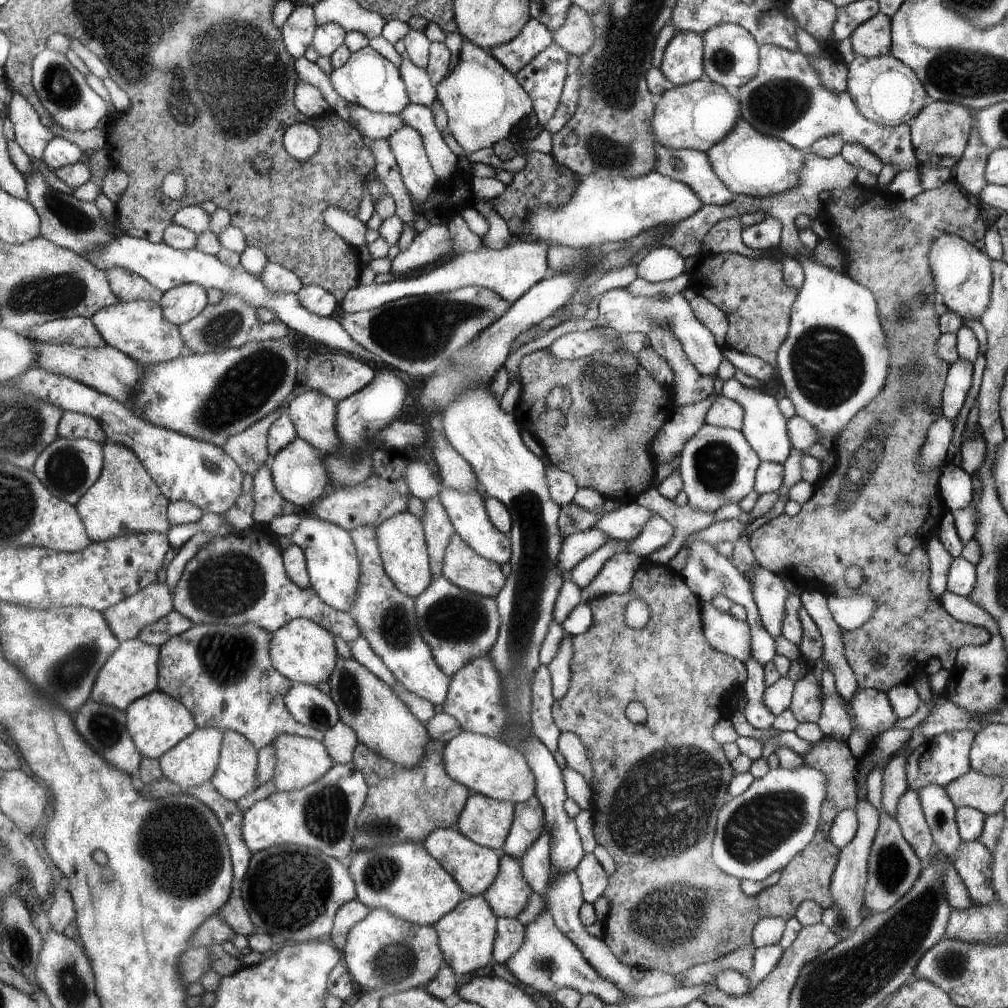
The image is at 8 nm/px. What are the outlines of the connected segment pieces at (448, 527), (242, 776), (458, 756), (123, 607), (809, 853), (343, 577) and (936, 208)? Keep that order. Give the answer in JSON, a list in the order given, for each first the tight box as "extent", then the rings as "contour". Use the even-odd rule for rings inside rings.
[{"extent":[420,495,455,578],"contour":[[[437,495],[434,498],[422,500],[425,512],[420,518],[423,521],[424,536],[427,538],[428,559],[430,560],[432,578],[442,576],[444,550],[448,546],[451,535],[455,532],[447,512]]]},{"extent":[211,732,257,802],"contour":[[[223,732],[220,766],[211,780],[221,796],[236,802],[255,788],[257,751],[241,733]]]},{"extent":[443,731,535,804],"contour":[[[461,731],[445,743],[443,760],[448,775],[459,784],[465,785],[471,793],[514,804],[533,796],[535,780],[524,756],[517,749],[497,739]]]},{"extent":[103,579,175,642],"contour":[[[165,579],[124,598],[103,614],[121,642],[137,639],[141,631],[175,610],[173,590]]]},{"extent":[552,560,859,977],"contour":[[[645,560],[638,566],[638,569],[633,574],[629,590],[622,595],[604,594],[592,599],[589,599],[586,604],[592,612],[592,621],[588,629],[580,635],[575,635],[572,638],[572,657],[569,663],[570,672],[568,674],[568,687],[557,693],[552,707],[552,717],[555,726],[562,733],[563,731],[574,732],[585,747],[591,768],[592,780],[589,786],[592,792],[589,810],[593,819],[593,834],[597,845],[601,845],[613,859],[615,863],[614,872],[608,877],[608,884],[604,888],[603,895],[609,903],[609,912],[604,920],[604,937],[602,940],[609,947],[609,950],[620,960],[621,963],[627,965],[630,969],[650,971],[653,969],[660,970],[672,977],[677,977],[688,968],[695,967],[701,963],[720,959],[723,955],[728,955],[730,952],[739,947],[749,946],[752,942],[752,928],[755,923],[763,917],[779,917],[784,921],[789,920],[794,916],[797,906],[804,900],[812,900],[822,909],[827,908],[832,903],[831,892],[829,886],[831,882],[832,872],[836,868],[836,863],[839,862],[839,849],[832,843],[828,830],[835,821],[836,816],[845,809],[853,809],[858,801],[855,796],[857,786],[857,764],[859,759],[856,759],[851,751],[843,746],[837,746],[829,742],[824,742],[825,747],[807,751],[802,756],[802,762],[820,770],[828,778],[827,796],[824,798],[823,806],[820,808],[819,826],[816,828],[812,842],[804,848],[803,851],[797,852],[787,866],[780,870],[780,877],[774,885],[764,888],[755,896],[747,896],[741,889],[741,881],[736,877],[731,877],[725,874],[720,868],[717,868],[716,863],[712,860],[712,840],[715,838],[716,820],[719,817],[720,808],[724,806],[723,796],[728,791],[728,784],[735,774],[732,771],[730,761],[725,758],[721,745],[713,740],[712,730],[713,725],[722,717],[731,716],[733,710],[730,704],[725,701],[724,695],[736,687],[741,688],[747,678],[747,670],[744,664],[717,650],[711,650],[708,642],[703,638],[704,634],[699,632],[699,598],[689,590],[689,587],[683,582],[679,574],[675,574],[674,570],[668,565],[659,566],[659,564],[647,562],[645,568]],[[631,599],[641,599],[646,602],[649,609],[649,618],[647,622],[638,629],[631,628],[624,623],[624,616],[621,614],[621,608],[624,608]],[[631,701],[641,702],[646,710],[646,719],[642,724],[631,724],[625,718],[625,706]]]},{"extent":[289,517,360,614],"contour":[[[303,517],[289,538],[303,551],[310,587],[326,605],[348,614],[359,589],[360,576],[359,555],[351,534],[329,521]]]},{"extent":[748,178,987,692],"contour":[[[952,178],[947,179],[939,188],[929,189],[928,191],[921,191],[919,194],[913,196],[910,199],[901,199],[897,196],[887,192],[886,190],[877,190],[877,188],[865,188],[861,187],[855,182],[844,189],[835,189],[830,191],[831,200],[823,202],[823,212],[827,219],[833,222],[833,230],[835,236],[833,240],[835,242],[841,242],[842,253],[846,264],[844,265],[844,272],[848,274],[854,281],[864,285],[869,292],[876,299],[877,312],[879,313],[880,323],[883,325],[884,335],[887,337],[887,346],[890,354],[890,363],[888,368],[888,376],[885,379],[884,387],[877,393],[877,396],[871,399],[860,411],[857,411],[851,419],[848,420],[848,424],[841,430],[839,437],[835,440],[835,447],[833,452],[835,454],[835,462],[827,472],[826,476],[823,476],[814,487],[813,494],[800,505],[800,509],[797,515],[787,516],[784,512],[775,518],[769,519],[767,522],[756,528],[748,538],[748,545],[751,553],[755,557],[759,567],[772,572],[773,574],[779,575],[780,572],[787,577],[795,578],[809,578],[811,584],[815,590],[821,591],[825,596],[833,595],[836,597],[846,597],[849,595],[864,595],[869,593],[875,601],[876,607],[871,618],[859,628],[854,631],[843,631],[842,632],[842,645],[844,648],[844,655],[853,671],[856,678],[856,683],[859,688],[864,689],[877,689],[881,692],[887,692],[889,687],[895,687],[896,684],[903,682],[912,682],[914,678],[923,672],[923,668],[927,666],[927,662],[931,659],[937,659],[943,669],[950,671],[956,663],[956,652],[959,648],[965,645],[982,645],[987,639],[987,632],[985,629],[968,625],[958,620],[955,620],[949,613],[945,612],[945,609],[939,602],[932,601],[930,597],[930,590],[928,587],[928,580],[930,577],[930,568],[928,556],[925,554],[925,550],[914,548],[909,554],[903,554],[896,548],[897,540],[903,535],[911,535],[916,539],[928,539],[931,537],[931,532],[935,530],[938,525],[940,518],[945,514],[947,510],[943,504],[942,498],[939,494],[938,489],[938,470],[939,467],[932,469],[931,471],[921,471],[915,469],[914,462],[920,460],[920,448],[925,444],[928,428],[939,419],[943,414],[942,412],[942,400],[944,390],[944,380],[947,378],[948,364],[943,360],[940,360],[933,351],[933,345],[940,335],[940,330],[937,330],[937,313],[933,310],[933,281],[929,274],[929,267],[927,266],[927,252],[931,251],[932,242],[943,233],[949,233],[951,235],[957,235],[967,242],[973,244],[976,240],[983,238],[985,234],[985,226],[983,225],[983,218],[979,215],[977,209],[977,201],[972,199],[959,187],[957,182]],[[848,566],[859,566],[863,571],[863,581],[856,589],[849,588],[845,583],[843,573]],[[876,657],[882,657],[882,661],[877,664]]]}]

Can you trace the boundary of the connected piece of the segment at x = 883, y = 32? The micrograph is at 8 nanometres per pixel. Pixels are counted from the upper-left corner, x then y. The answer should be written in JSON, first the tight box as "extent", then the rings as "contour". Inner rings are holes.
{"extent":[849,12,891,57],"contour":[[[877,12],[849,36],[853,52],[864,57],[887,55],[891,50],[891,20]]]}

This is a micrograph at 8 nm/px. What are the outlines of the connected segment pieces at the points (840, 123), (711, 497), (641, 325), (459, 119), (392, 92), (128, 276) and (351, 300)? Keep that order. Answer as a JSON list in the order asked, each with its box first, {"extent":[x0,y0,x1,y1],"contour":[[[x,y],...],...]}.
[{"extent":[733,45,919,172],"contour":[[[773,45],[760,46],[757,74],[733,91],[740,101],[740,116],[757,132],[784,140],[793,148],[807,150],[817,139],[839,135],[845,143],[861,145],[883,165],[896,167],[896,172],[919,167],[912,137],[906,123],[885,126],[868,121],[847,91],[835,91],[821,84],[807,56],[798,50],[788,51]]]},{"extent":[677,425,759,513],"contour":[[[701,425],[683,445],[678,456],[677,471],[682,480],[681,490],[692,509],[714,513],[723,504],[738,502],[753,491],[754,476],[759,457],[753,452],[741,431],[727,427]]]},{"extent":[502,287,724,384],"contour":[[[615,287],[601,293],[599,302],[597,302],[597,308],[597,318],[587,320],[581,317],[575,318],[575,320],[565,320],[550,328],[543,336],[528,341],[512,351],[505,359],[505,362],[503,362],[502,369],[507,374],[508,383],[510,384],[514,376],[517,374],[519,367],[518,362],[524,355],[530,354],[536,350],[548,348],[551,342],[567,332],[583,332],[597,326],[609,327],[617,333],[646,334],[646,332],[649,332],[654,327],[661,327],[664,325],[665,327],[668,327],[669,332],[675,334],[687,360],[691,362],[695,367],[695,370],[703,376],[714,376],[714,372],[717,370],[717,367],[720,366],[721,359],[724,358],[724,353],[722,353],[720,347],[717,346],[713,334],[711,334],[711,332],[709,332],[709,330],[697,320],[687,299],[680,293],[668,297],[664,295],[653,295],[650,297],[641,295],[633,296],[626,289]]]},{"extent":[435,39,533,154],"contour":[[[467,39],[461,40],[458,60],[452,72],[435,85],[439,100],[447,116],[446,128],[454,136],[465,154],[490,147],[498,140],[508,138],[509,130],[525,118],[533,120],[533,105],[529,95],[498,60],[489,52]]]},{"extent":[328,46,410,115],"contour":[[[369,46],[353,51],[343,66],[332,69],[328,75],[335,92],[343,100],[351,105],[359,105],[368,111],[397,115],[410,103],[399,68]]]},{"extent":[105,267,165,304],"contour":[[[113,267],[105,272],[108,273],[113,292],[120,298],[120,302],[149,301],[160,304],[165,294],[151,284],[150,280],[126,268]]]},{"extent":[340,241,547,313],"contour":[[[515,241],[499,250],[487,248],[482,243],[476,251],[462,251],[457,255],[450,254],[449,259],[435,264],[429,270],[417,276],[395,276],[386,283],[376,285],[357,285],[349,290],[340,300],[340,308],[345,313],[368,311],[382,304],[415,295],[435,295],[461,287],[475,285],[483,287],[488,293],[497,294],[510,303],[516,301],[537,281],[547,277],[546,246],[541,243]]]}]

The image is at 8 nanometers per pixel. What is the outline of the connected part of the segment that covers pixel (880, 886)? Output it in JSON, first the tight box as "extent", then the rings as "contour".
{"extent":[864,768,923,914],"contour":[[[871,768],[866,776],[866,795],[864,798],[871,802],[880,813],[880,826],[876,832],[875,842],[868,854],[867,886],[864,888],[864,914],[878,913],[893,906],[916,881],[923,869],[923,858],[916,854],[903,838],[897,821],[885,812],[881,802],[882,769]]]}

